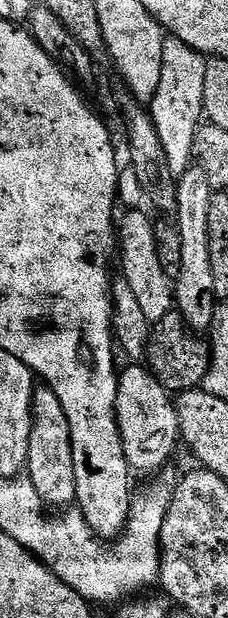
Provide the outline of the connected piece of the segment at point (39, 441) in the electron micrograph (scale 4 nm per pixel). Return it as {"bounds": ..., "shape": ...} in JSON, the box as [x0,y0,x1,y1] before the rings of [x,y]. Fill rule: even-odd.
{"bounds":[26,388,76,508],"shape":[[[40,388],[32,396],[32,427],[30,428],[30,452],[26,477],[34,484],[34,492],[43,500],[45,507],[60,506],[68,508],[76,501],[76,485],[74,484],[74,456],[70,444],[70,420],[66,420],[66,411],[54,392],[47,388]]]}

